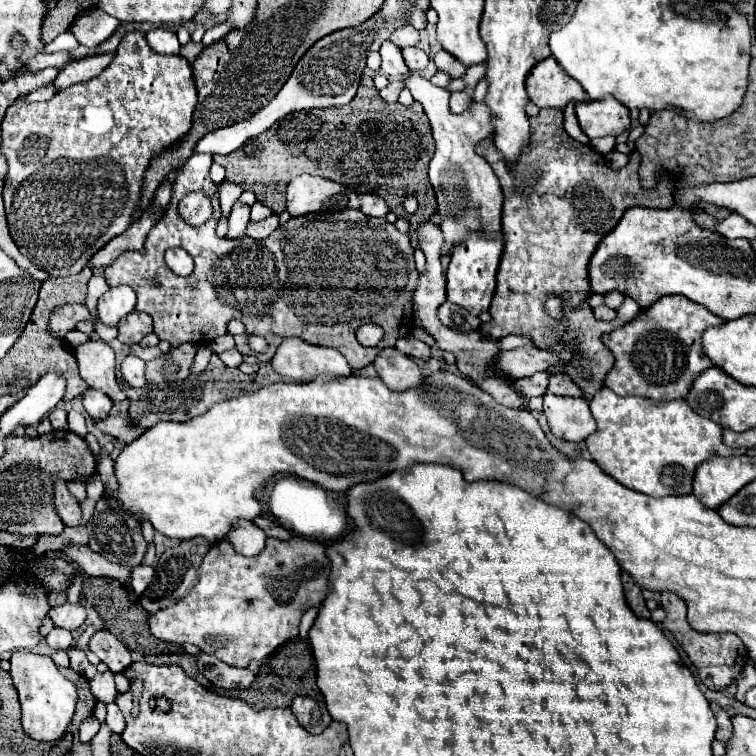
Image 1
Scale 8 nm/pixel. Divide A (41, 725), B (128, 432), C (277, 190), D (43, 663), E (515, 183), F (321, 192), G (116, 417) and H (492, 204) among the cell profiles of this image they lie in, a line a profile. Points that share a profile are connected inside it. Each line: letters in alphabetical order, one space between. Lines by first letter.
A D
B G
C
E
F
H

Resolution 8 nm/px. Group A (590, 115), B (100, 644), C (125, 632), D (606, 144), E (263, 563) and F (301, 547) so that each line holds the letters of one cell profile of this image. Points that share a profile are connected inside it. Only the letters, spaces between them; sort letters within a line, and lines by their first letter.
A
B
C
D
E F

